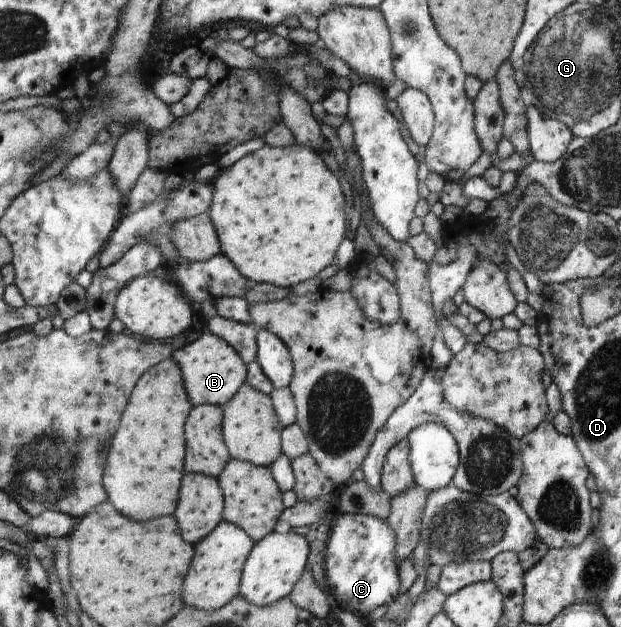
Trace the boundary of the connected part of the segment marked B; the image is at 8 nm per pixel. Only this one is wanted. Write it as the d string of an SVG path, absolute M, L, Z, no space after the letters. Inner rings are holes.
M212 333L204 334L191 344L174 351L174 359L181 366L186 389L194 406L211 404L224 406L249 381L249 363L223 338Z

